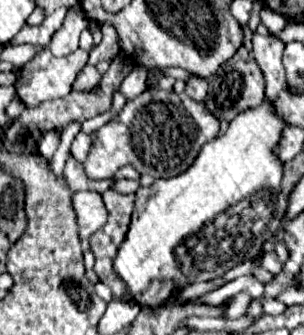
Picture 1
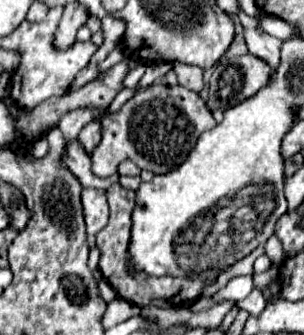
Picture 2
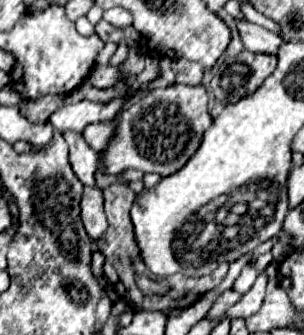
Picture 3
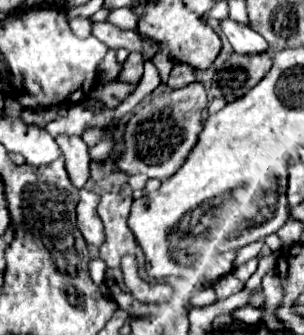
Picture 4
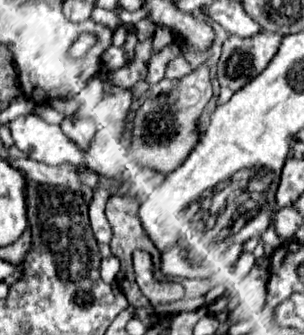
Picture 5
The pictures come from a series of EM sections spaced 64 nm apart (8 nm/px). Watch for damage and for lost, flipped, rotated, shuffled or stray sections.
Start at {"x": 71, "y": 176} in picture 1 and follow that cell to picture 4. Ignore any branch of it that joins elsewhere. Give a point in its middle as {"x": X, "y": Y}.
{"x": 78, "y": 164}

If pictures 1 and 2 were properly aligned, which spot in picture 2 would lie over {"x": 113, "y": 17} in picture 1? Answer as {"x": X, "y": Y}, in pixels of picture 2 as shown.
{"x": 112, "y": 20}

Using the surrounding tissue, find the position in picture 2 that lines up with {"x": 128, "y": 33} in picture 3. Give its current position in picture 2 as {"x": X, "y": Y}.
{"x": 125, "y": 35}

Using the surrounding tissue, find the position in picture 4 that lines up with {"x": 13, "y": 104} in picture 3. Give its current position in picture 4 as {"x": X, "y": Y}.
{"x": 14, "y": 116}

